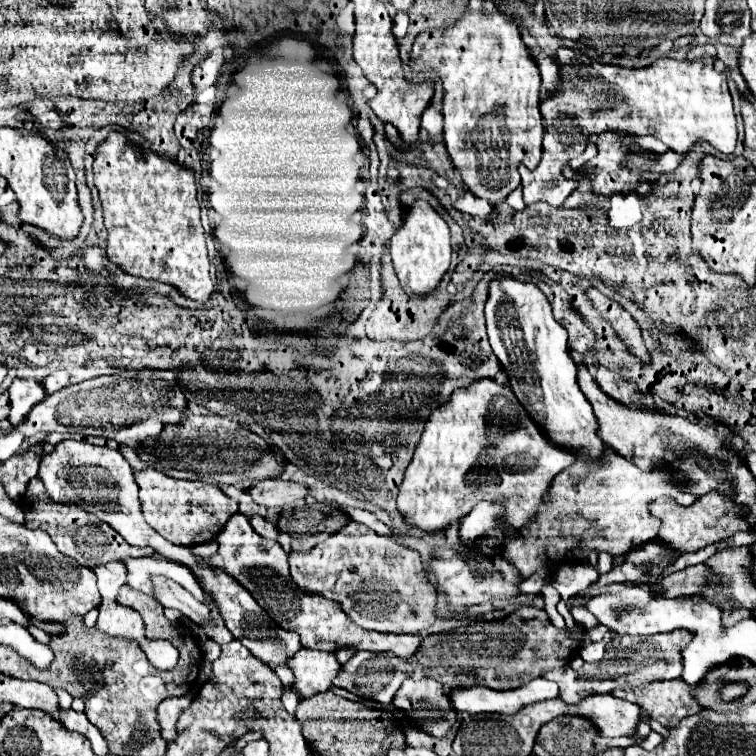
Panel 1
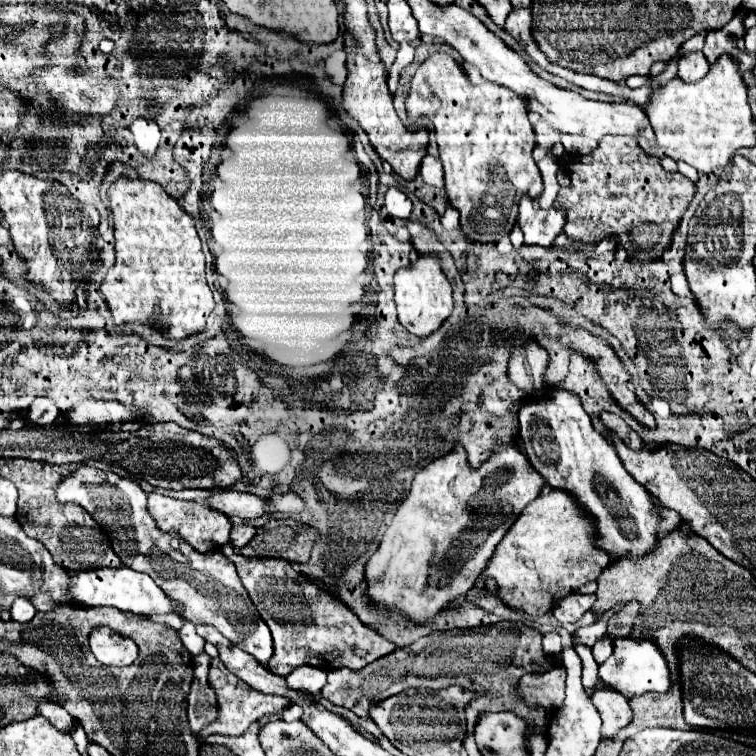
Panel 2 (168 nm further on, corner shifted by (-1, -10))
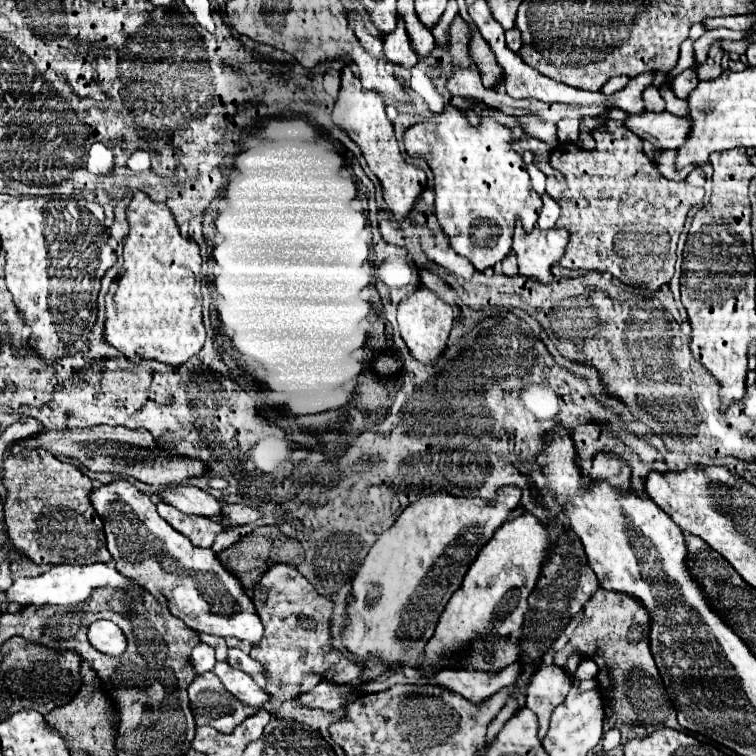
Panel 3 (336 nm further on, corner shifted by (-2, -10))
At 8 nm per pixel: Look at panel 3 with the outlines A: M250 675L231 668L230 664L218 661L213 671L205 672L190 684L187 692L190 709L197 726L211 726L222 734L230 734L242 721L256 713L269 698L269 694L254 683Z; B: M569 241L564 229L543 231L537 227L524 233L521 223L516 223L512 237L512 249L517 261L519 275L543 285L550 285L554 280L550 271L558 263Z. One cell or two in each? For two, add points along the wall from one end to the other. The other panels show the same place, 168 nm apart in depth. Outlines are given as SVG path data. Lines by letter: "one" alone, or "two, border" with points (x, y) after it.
A: two, border (213, 670), (213, 673), (227, 691), (243, 702), (257, 708)
B: one

